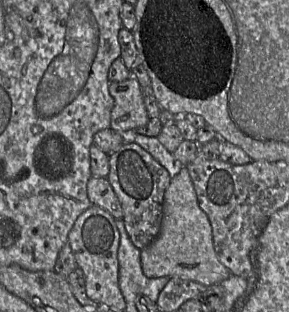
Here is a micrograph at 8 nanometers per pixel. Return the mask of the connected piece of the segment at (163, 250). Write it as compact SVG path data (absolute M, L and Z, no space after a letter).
M185 166L171 178L164 194L161 230L155 240L141 250L140 262L143 274L148 278L180 278L206 287L221 284L232 275L217 257L209 218L198 204L193 182Z

